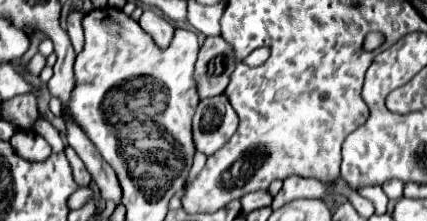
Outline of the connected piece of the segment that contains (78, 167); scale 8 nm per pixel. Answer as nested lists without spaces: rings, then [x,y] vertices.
[[[68,146],[65,148],[65,154],[69,156],[69,160],[71,160],[75,182],[77,182],[79,186],[89,186],[89,184],[91,184],[91,176],[89,176],[89,172],[87,172],[85,164],[79,160],[79,156],[75,154],[75,151],[71,147]]]

